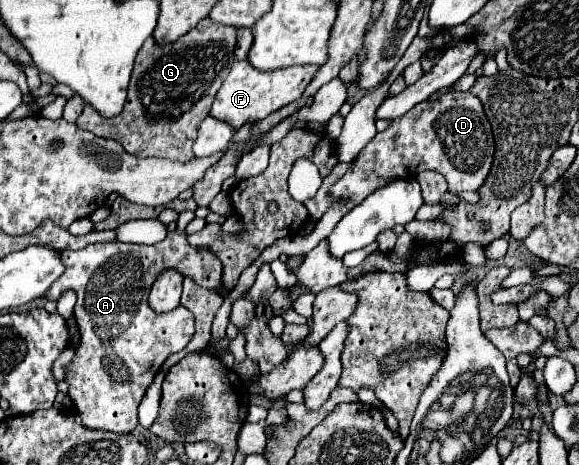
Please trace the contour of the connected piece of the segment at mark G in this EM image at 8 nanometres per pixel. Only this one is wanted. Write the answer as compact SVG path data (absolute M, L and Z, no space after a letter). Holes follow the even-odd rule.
M202 18L196 28L176 42L156 44L150 36L136 56L124 110L118 116L104 118L96 108L86 104L82 116L76 120L78 128L90 130L96 136L114 138L126 152L140 158L158 156L178 162L194 160L192 146L198 126L210 114L210 104L236 60L236 32L238 28L234 26L222 26L214 24L210 18ZM142 94L146 94L146 106Z

